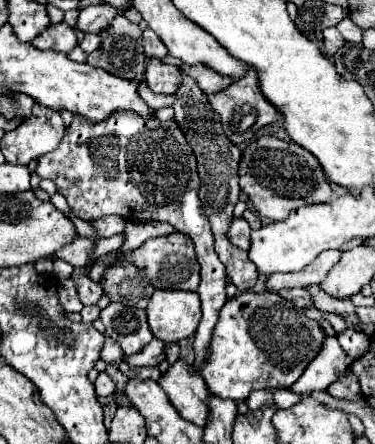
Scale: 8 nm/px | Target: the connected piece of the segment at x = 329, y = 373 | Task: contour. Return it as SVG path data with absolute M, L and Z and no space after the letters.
M327 336L317 358L307 366L305 374L289 390L295 394L311 394L317 390L325 390L333 380L349 372L351 364L353 358L347 356L347 352L339 346L337 338Z

